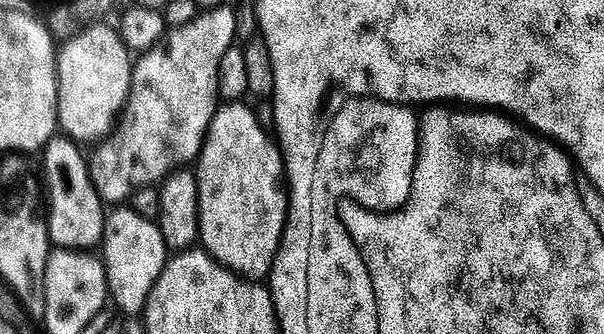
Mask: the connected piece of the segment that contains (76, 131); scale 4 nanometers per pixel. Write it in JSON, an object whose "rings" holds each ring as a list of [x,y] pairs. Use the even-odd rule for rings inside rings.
{"rings":[[[91,25],[71,34],[57,52],[58,125],[79,144],[93,144],[113,132],[130,96],[132,53],[121,34],[106,25]]]}

